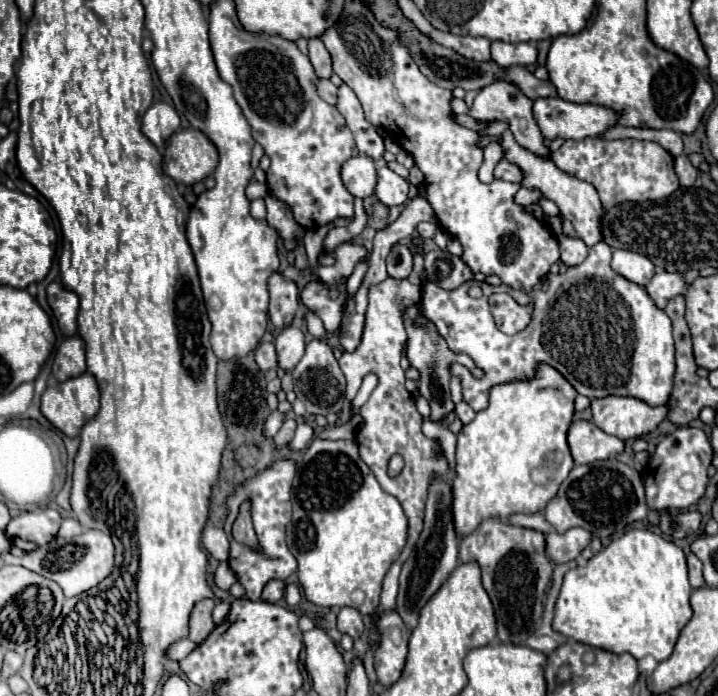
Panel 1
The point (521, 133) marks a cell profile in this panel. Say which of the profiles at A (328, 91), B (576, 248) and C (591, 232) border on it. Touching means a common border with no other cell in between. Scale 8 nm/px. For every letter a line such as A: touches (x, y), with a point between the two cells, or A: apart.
A: apart
B: apart
C: touches (526, 147)

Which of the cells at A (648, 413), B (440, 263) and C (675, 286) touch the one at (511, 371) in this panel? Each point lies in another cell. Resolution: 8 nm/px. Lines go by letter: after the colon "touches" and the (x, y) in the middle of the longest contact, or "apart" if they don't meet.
A: touches (629, 396)
B: touches (448, 289)
C: touches (653, 299)

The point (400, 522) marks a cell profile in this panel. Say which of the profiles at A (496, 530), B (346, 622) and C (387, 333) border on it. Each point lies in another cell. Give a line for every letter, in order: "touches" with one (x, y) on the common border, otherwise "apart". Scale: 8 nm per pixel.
A: apart
B: touches (355, 609)
C: touches (402, 510)

